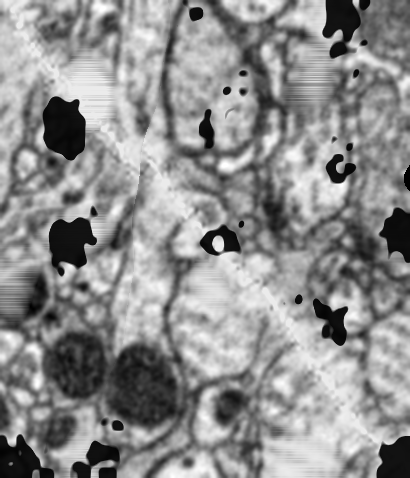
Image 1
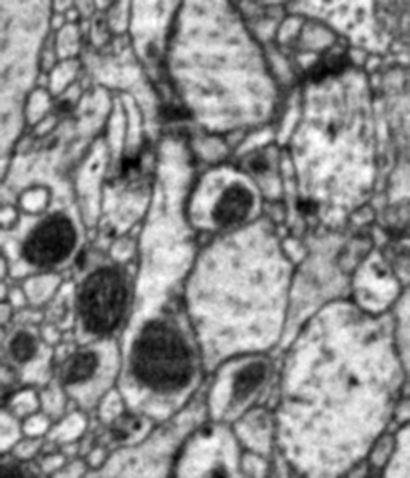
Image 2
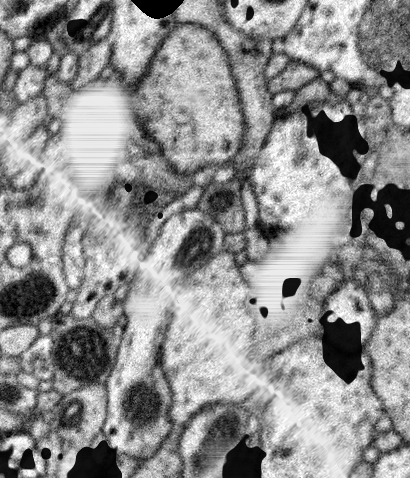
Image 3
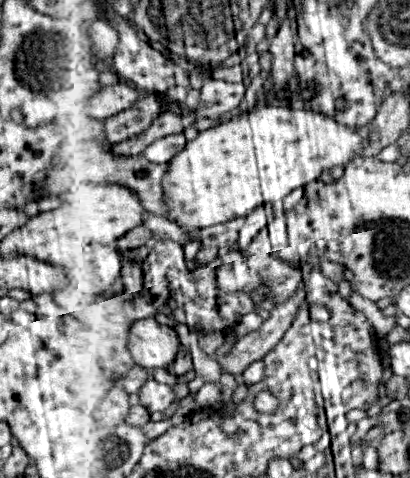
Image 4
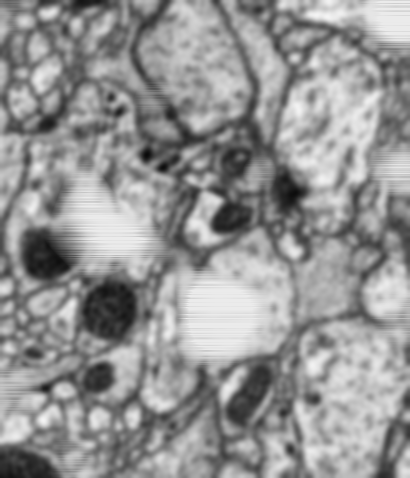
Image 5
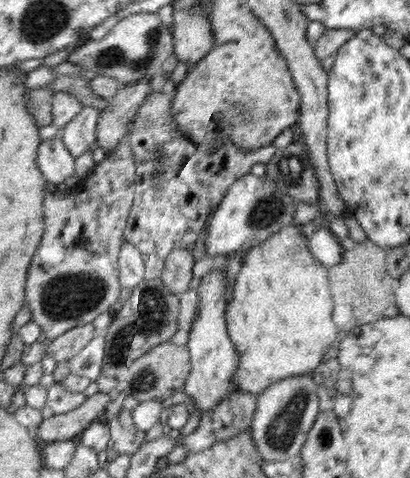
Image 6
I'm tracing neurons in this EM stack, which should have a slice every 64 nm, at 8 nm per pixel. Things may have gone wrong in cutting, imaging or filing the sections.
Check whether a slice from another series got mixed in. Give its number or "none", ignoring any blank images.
4

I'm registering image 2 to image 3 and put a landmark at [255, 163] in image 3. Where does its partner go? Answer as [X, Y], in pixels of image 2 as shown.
[287, 127]

